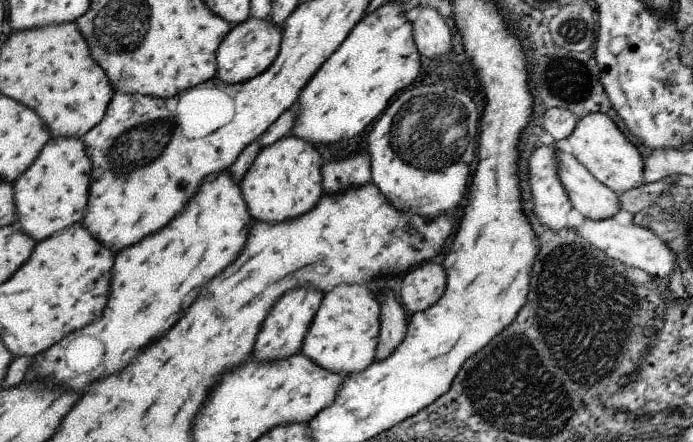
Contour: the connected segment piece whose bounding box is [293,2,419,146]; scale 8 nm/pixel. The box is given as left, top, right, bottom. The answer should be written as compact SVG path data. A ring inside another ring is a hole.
M383 2L367 14L347 36L347 40L331 54L331 58L307 82L299 94L299 118L293 126L293 136L299 136L313 146L359 134L373 122L389 104L389 100L405 90L419 74L419 54L413 50L411 22L405 18L401 2Z

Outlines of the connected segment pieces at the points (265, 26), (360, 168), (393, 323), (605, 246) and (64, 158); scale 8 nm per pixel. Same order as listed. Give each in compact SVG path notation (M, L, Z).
M247 18L247 22L233 26L215 54L215 62L217 62L215 78L225 84L241 84L241 82L249 82L251 78L257 78L279 56L281 40L283 40L283 26L279 28L267 20Z
M367 150L323 164L323 190L327 190L327 194L365 184L367 180L371 180L371 160Z
M387 294L383 300L385 300L383 302L383 312L381 312L383 328L379 330L379 348L377 348L377 356L375 356L377 362L387 358L399 346L399 342L405 336L405 324L407 324L405 322L405 314L403 314L405 308L401 308L391 298L391 294Z
M617 218L611 220L601 220L601 222L593 222L593 220L583 220L581 226L575 228L575 232L587 242L593 244L595 248L599 248L601 252L605 252L611 260L619 260L625 266L631 268L641 268L647 274L653 274L657 278L665 278L675 270L675 256L669 250L669 244L663 242L657 234L653 234L647 228L641 228L639 224L635 226L631 224L621 224Z
M51 138L31 166L11 184L15 192L15 224L35 242L43 242L83 220L91 186L91 158L83 138Z

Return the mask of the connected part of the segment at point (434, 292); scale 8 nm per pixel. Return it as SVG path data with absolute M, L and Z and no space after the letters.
M425 262L403 276L399 286L399 298L409 312L421 312L433 306L441 298L443 290L445 290L443 268L433 262Z

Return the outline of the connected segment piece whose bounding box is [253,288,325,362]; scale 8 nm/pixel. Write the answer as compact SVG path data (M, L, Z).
M297 288L289 290L275 302L275 310L269 310L267 322L265 322L265 332L259 334L259 342L255 342L255 358L261 358L259 362L269 362L269 360L281 360L291 354L297 354L301 350L301 340L307 336L307 330L323 302L323 292L317 290L307 290L307 288Z

